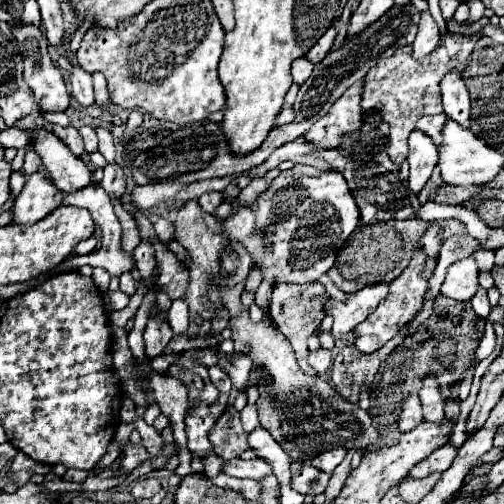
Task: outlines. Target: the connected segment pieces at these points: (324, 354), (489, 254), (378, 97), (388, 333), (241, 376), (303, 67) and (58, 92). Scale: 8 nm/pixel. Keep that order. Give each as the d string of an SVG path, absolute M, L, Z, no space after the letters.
M320 349L320 351L312 351L310 357L308 357L308 363L316 369L318 375L324 375L330 367L330 361L332 361L332 353L326 351L326 349Z
M482 249L478 253L472 253L472 259L476 261L480 271L492 271L492 267L494 267L494 251Z
M481 32L469 36L448 34L446 39L440 43L440 47L424 57L424 59L412 59L410 49L398 49L392 57L380 59L366 75L364 81L364 91L362 91L362 109L376 109L382 113L382 119L390 125L390 135L388 135L388 155L390 159L400 165L402 159L406 159L408 153L408 135L416 127L416 121L422 115L434 115L442 113L442 97L440 97L440 81L442 75L450 69L460 69L468 65L470 51L474 49L477 41L482 37Z
M416 247L412 251L412 259L410 265L390 283L390 293L386 299L380 301L380 305L376 307L376 311L362 321L354 333L356 333L356 341L354 345L364 351L364 353L372 353L376 349L380 349L386 341L390 341L420 309L422 309L422 301L424 301L424 293L426 293L426 277L424 277L424 267L426 267L426 253L422 247Z
M222 353L220 367L228 373L228 377L232 379L232 385L240 393L248 393L248 373L250 373L250 357L248 355L232 357L232 355Z
M304 57L294 59L294 61L292 61L292 77L294 77L294 83L300 85L302 81L306 81L306 79L310 77L312 67L314 67L314 63L310 63L310 61L304 59Z
M16 27L14 29L14 37L18 41L18 47L24 47L24 51L20 53L22 61L24 61L24 81L32 89L34 99L38 101L40 109L44 109L48 113L66 111L70 95L66 91L66 83L64 83L64 77L60 73L60 67L54 65L52 59L50 59L50 55L48 55L46 35L42 31L38 31L38 27Z

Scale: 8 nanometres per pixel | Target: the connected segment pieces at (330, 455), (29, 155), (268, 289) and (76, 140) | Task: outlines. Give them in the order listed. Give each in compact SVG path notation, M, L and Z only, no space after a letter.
M338 447L338 449L332 449L332 451L326 451L326 453L320 453L312 459L312 465L316 469L322 469L326 473L332 473L336 469L338 463L342 463L342 459L346 457L346 449Z
M26 149L26 157L24 157L24 167L22 167L22 173L26 177L30 177L32 173L36 173L40 169L40 157L32 151L32 149Z
M262 281L255 295L255 303L261 308L268 308L271 302L273 286L267 281Z
M52 125L52 133L62 141L62 143L66 143L68 145L68 149L74 153L74 155L82 155L84 153L84 143L82 143L82 137L80 137L80 133L72 127L72 125L68 125L68 127L60 127L60 125Z

